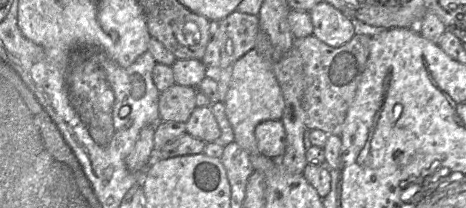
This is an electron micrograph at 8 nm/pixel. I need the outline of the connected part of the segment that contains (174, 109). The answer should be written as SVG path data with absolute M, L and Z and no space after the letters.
M175 83L159 95L158 109L162 121L186 123L195 108L195 87Z

